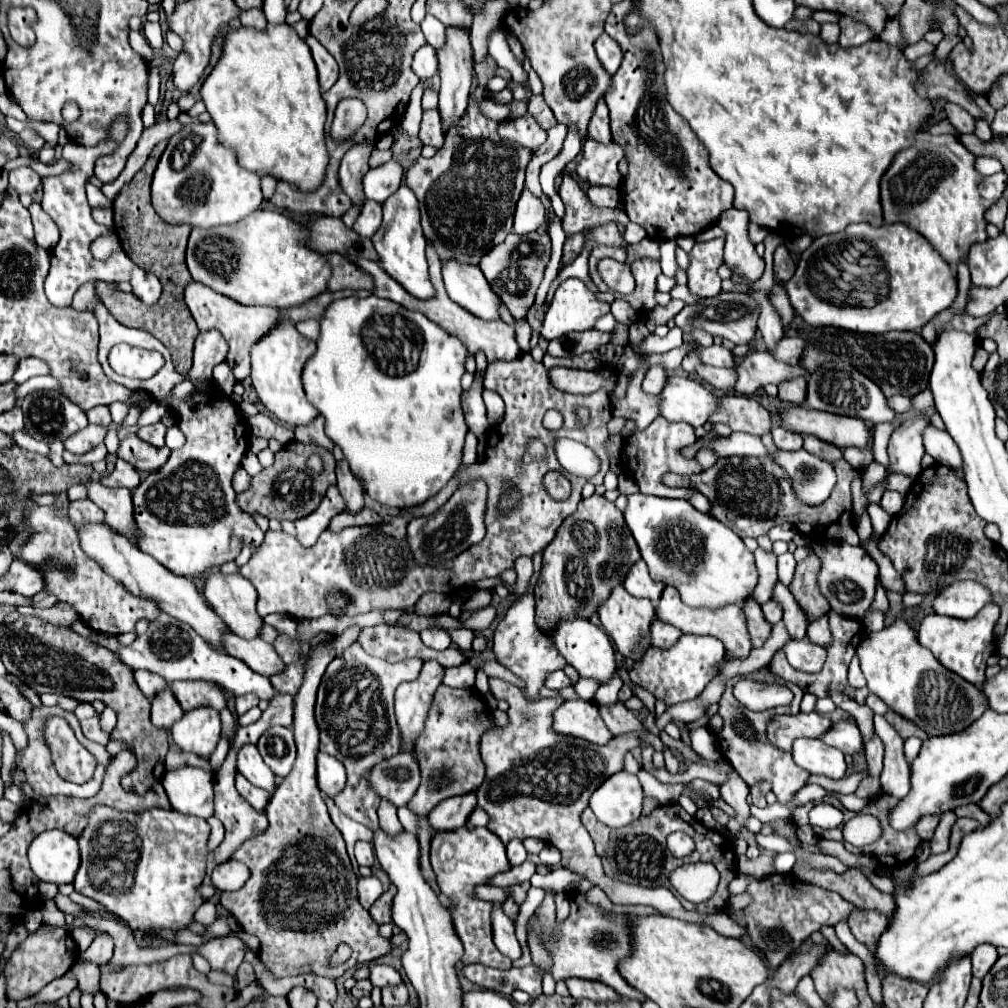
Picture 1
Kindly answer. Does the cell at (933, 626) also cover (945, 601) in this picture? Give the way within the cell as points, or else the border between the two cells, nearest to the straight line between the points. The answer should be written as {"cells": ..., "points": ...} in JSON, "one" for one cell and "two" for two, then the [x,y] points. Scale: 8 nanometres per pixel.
{"cells":"two","points":[[934,614],[969,620],[976,617],[977,613],[981,612],[981,609],[994,602]]}

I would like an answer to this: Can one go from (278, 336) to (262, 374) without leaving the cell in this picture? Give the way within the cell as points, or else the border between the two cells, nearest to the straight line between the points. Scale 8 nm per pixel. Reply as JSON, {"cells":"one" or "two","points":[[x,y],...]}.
{"cells":"one","points":[[273,362]]}

